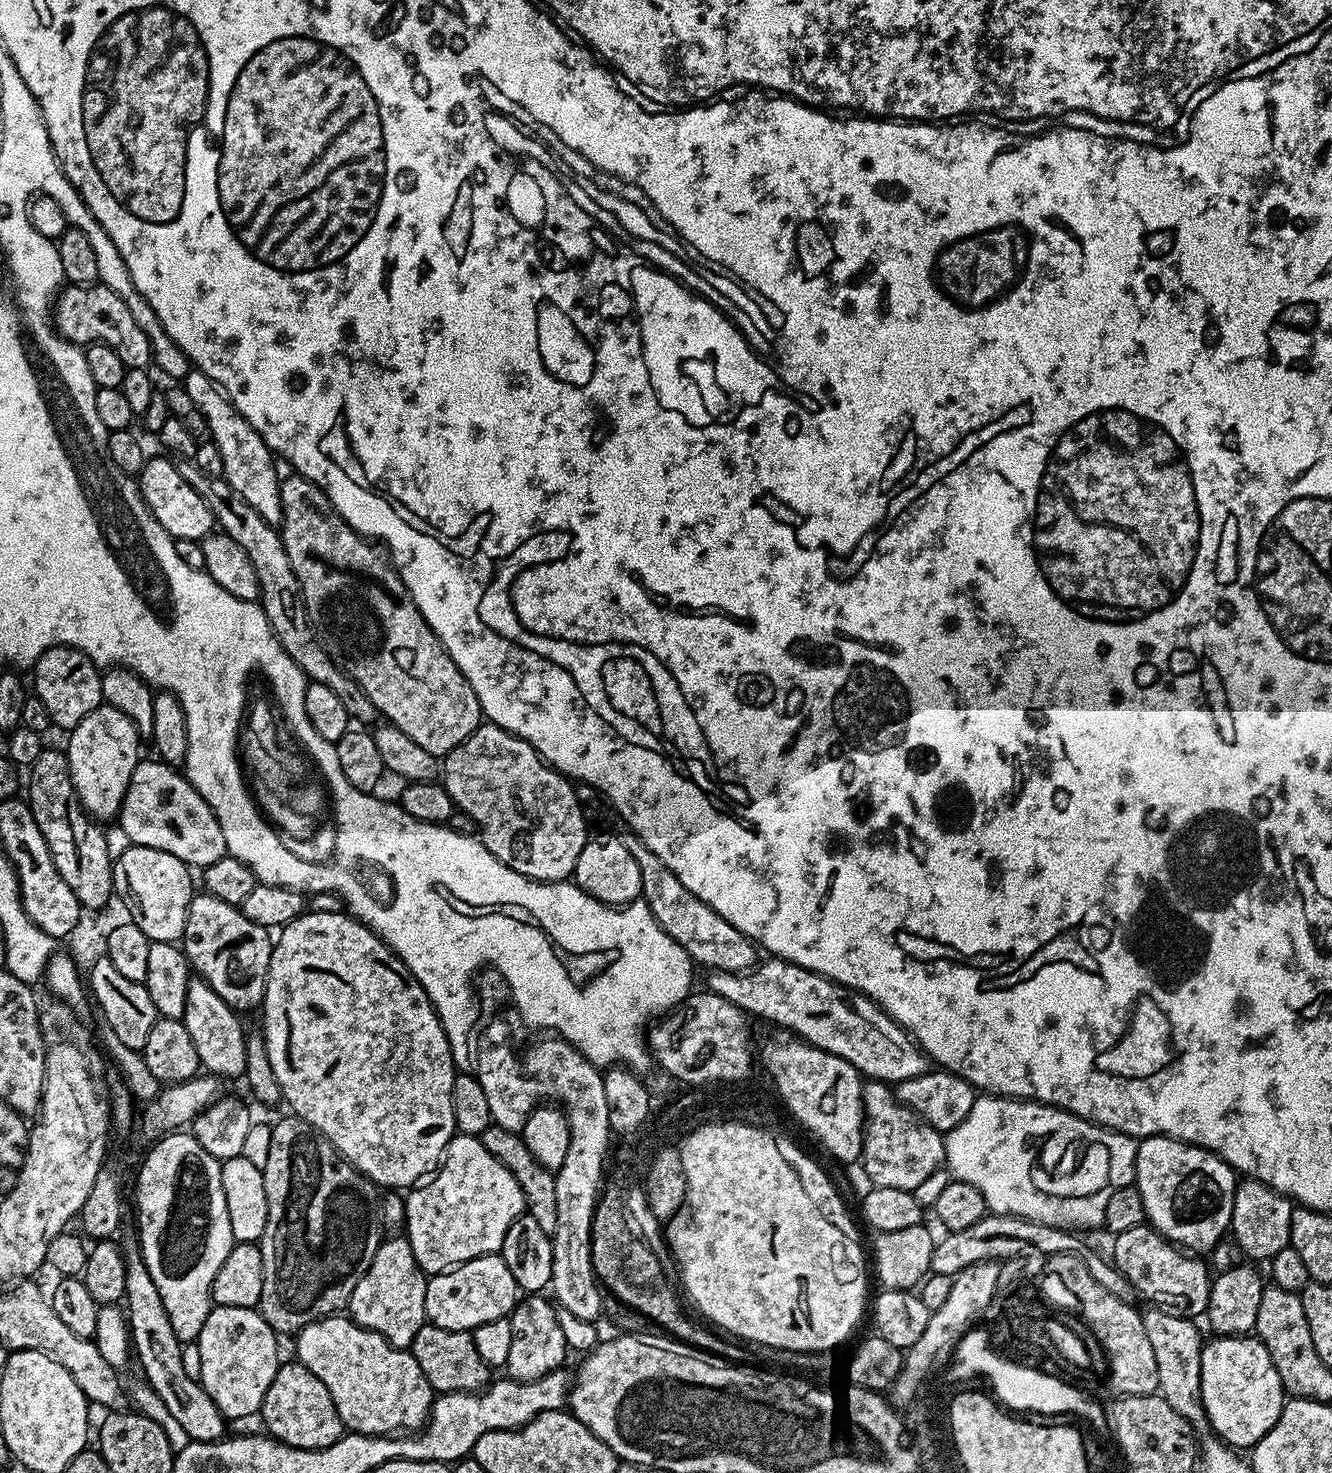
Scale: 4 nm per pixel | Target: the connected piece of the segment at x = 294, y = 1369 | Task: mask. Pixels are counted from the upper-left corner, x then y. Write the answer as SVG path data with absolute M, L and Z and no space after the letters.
M281 1363L277 1367L274 1382L270 1382L270 1390L266 1390L264 1395L259 1415L264 1416L267 1435L295 1448L334 1446L334 1442L345 1435L346 1429L334 1406L334 1398L330 1398L330 1390L326 1390L326 1386L322 1386L306 1366L291 1363Z

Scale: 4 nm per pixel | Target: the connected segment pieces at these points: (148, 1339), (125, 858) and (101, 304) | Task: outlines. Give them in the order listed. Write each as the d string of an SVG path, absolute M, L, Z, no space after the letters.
M135 1243L123 1245L124 1261L128 1263L126 1270L126 1294L123 1303L126 1307L127 1328L130 1344L142 1366L145 1381L160 1396L171 1416L183 1427L191 1441L214 1441L223 1439L225 1417L223 1417L213 1400L205 1393L199 1381L190 1378L182 1363L182 1341L174 1334L174 1326L170 1326L170 1317L166 1314L166 1306L162 1306L162 1294L158 1294L158 1286L154 1286L154 1278L150 1278L150 1270L146 1270L146 1262L140 1256L140 1249Z
M132 844L112 861L112 891L132 915L129 916L131 923L136 924L148 940L176 944L184 939L188 907L194 895L191 874L189 865L174 858L174 854Z
M68 286L54 300L54 328L63 340L77 346L98 343L110 346L128 368L147 369L153 363L150 342L134 322L126 302L103 286Z

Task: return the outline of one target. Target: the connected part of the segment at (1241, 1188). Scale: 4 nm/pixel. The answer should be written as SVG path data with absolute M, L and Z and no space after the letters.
M1244 1178L1236 1185L1234 1210L1232 1211L1231 1239L1236 1241L1241 1253L1249 1261L1271 1262L1278 1250L1290 1245L1290 1214L1294 1204L1283 1192L1276 1191L1260 1180Z

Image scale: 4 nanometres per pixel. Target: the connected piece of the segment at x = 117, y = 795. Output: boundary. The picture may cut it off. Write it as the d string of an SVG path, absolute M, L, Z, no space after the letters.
M101 703L99 708L86 714L86 718L82 718L82 722L78 722L67 736L68 773L85 812L100 822L111 816L112 819L119 817L124 792L142 756L142 738L136 733L136 724L130 722L122 710L114 710L108 704Z

